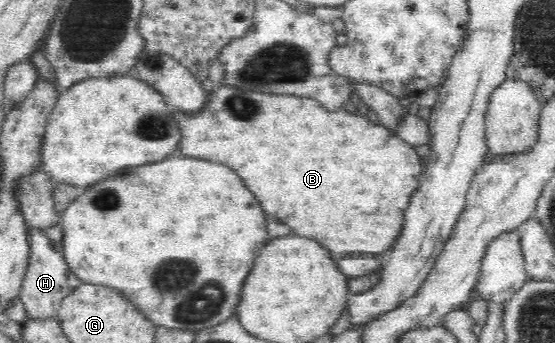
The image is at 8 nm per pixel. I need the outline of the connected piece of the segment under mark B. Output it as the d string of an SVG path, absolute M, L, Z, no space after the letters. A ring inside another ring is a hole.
M223 85L214 92L211 91L209 93L208 103L200 112L196 112L194 115L186 115L176 110L174 117L182 131L182 140L180 140L177 148L178 150L182 150L186 156L202 156L206 160L212 160L216 156L218 162L224 162L226 166L234 168L238 172L238 176L242 176L242 180L250 188L250 192L254 192L254 196L260 200L262 208L268 214L274 214L274 216L282 218L300 236L314 236L314 240L317 240L318 243L325 246L331 252L332 258L336 262L341 258L357 254L372 255L379 259L382 254L392 250L394 242L396 242L398 236L400 236L400 232L402 232L405 218L404 210L408 208L411 196L418 190L418 186L420 186L424 159L414 150L413 145L403 141L392 129L388 129L388 127L381 123L375 124L358 112L351 113L346 110L342 112L342 110L344 109L338 108L336 112L330 112L330 110L326 110L326 106L318 102L318 100L314 100L314 98L274 96L274 94L264 92L245 92ZM232 94L234 96L238 96L238 94L244 96L244 110L246 110L246 118L244 120L238 120L238 118L236 120L230 120L228 116L222 114L226 110L232 110L232 106L228 106L228 98Z

